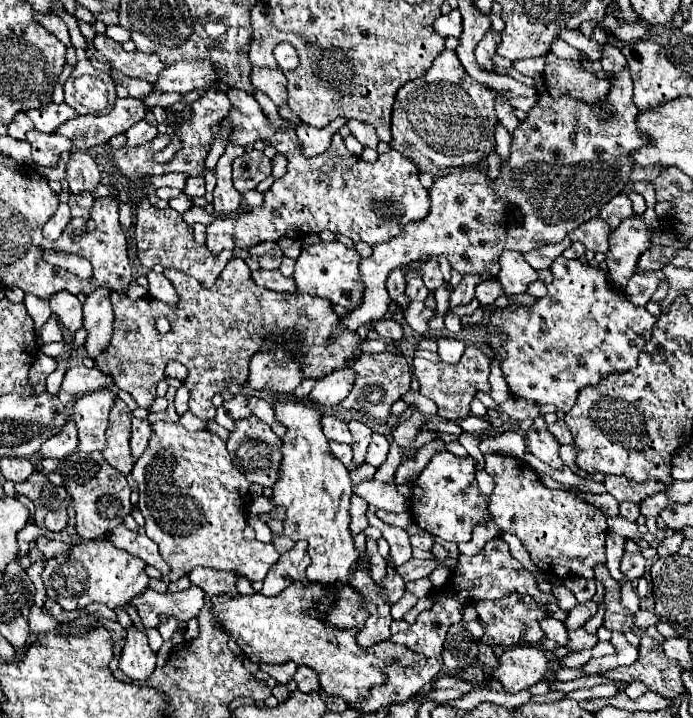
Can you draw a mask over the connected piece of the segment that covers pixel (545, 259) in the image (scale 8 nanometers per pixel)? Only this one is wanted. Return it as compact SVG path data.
M563 238L561 242L557 244L549 244L549 246L539 246L537 250L531 250L525 254L525 260L535 268L535 270L541 270L541 268L549 268L553 264L553 260L557 256L561 256L561 252L565 248L569 248L571 240L569 238Z

